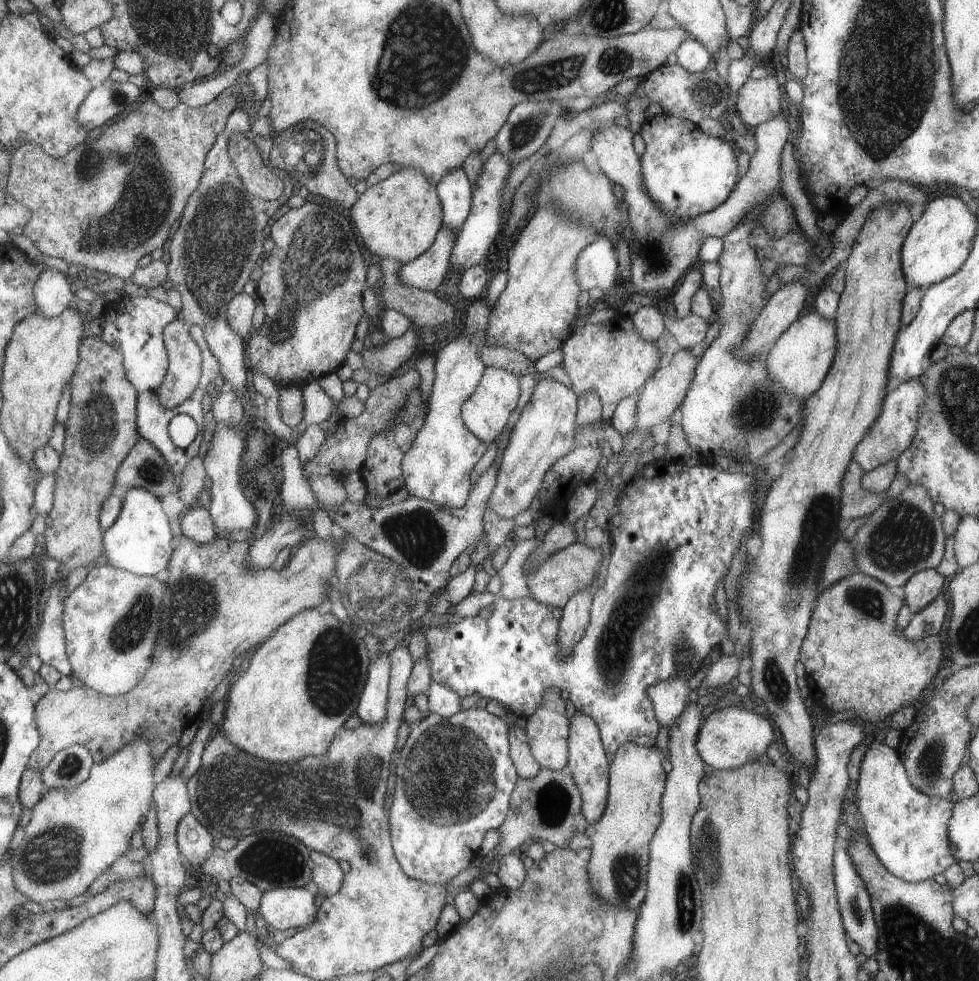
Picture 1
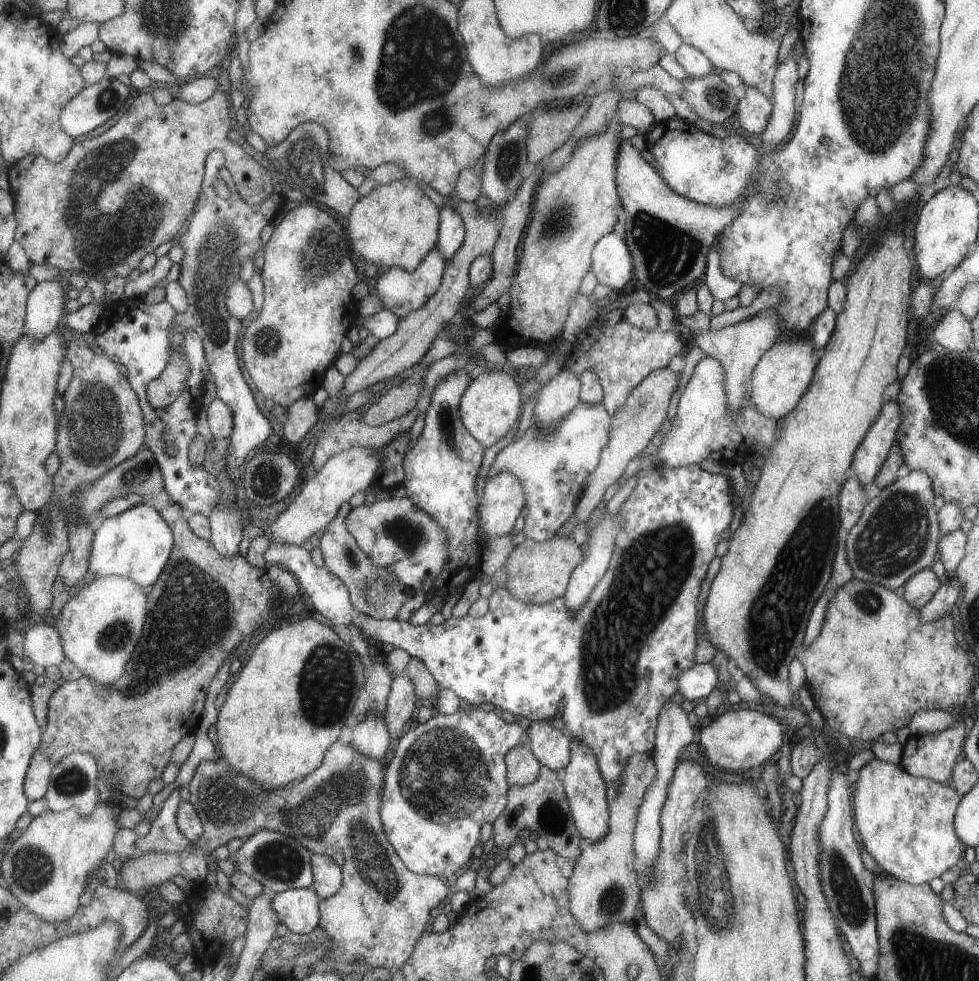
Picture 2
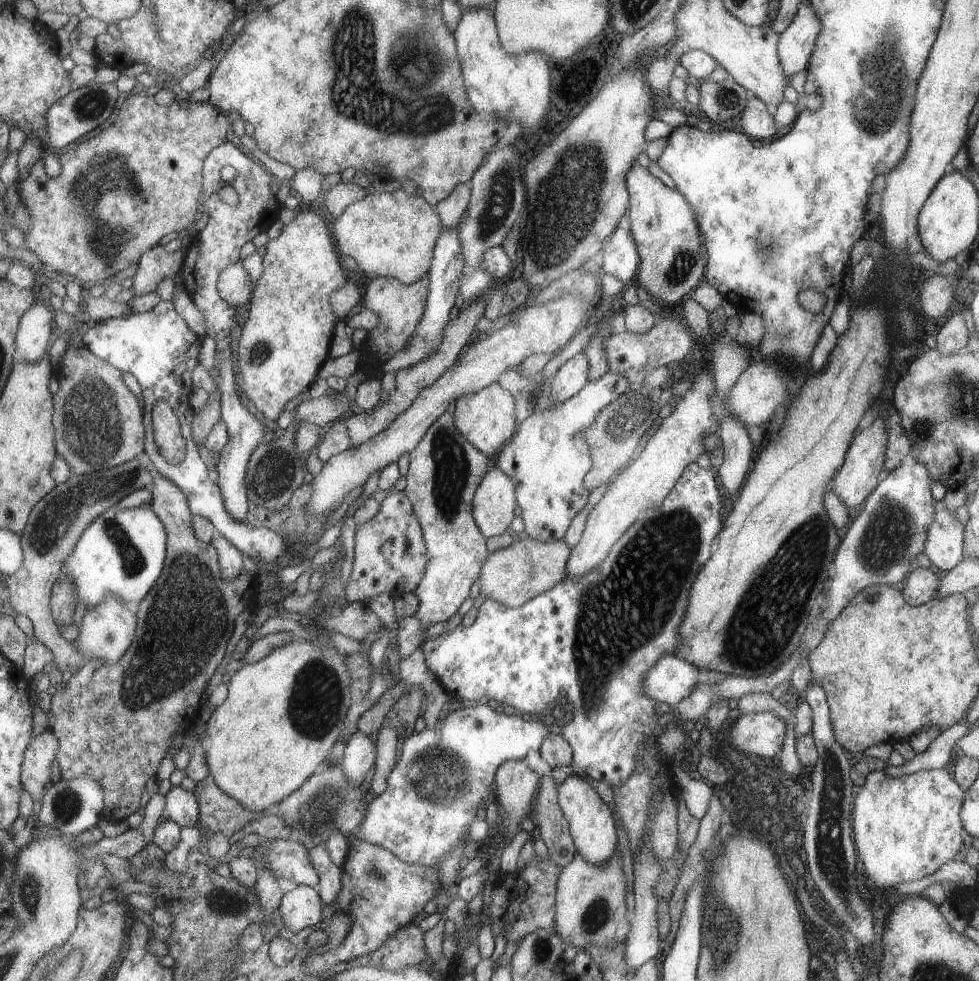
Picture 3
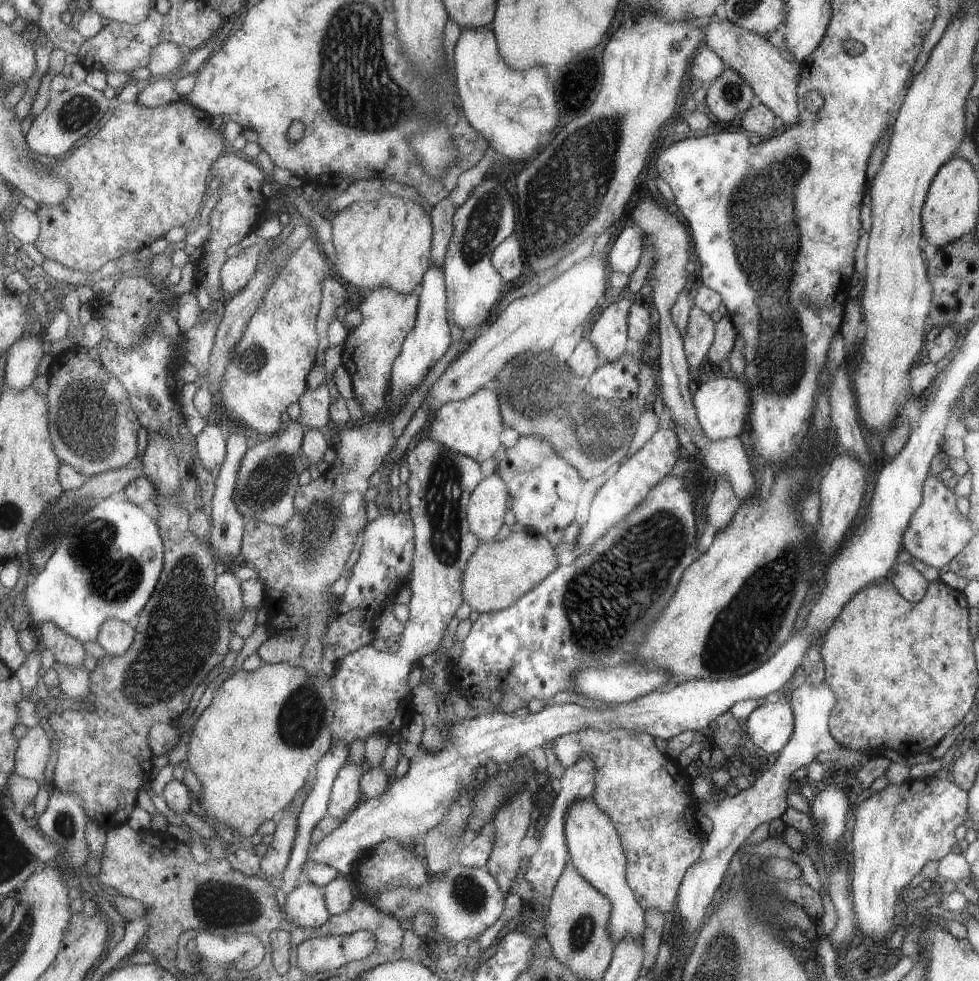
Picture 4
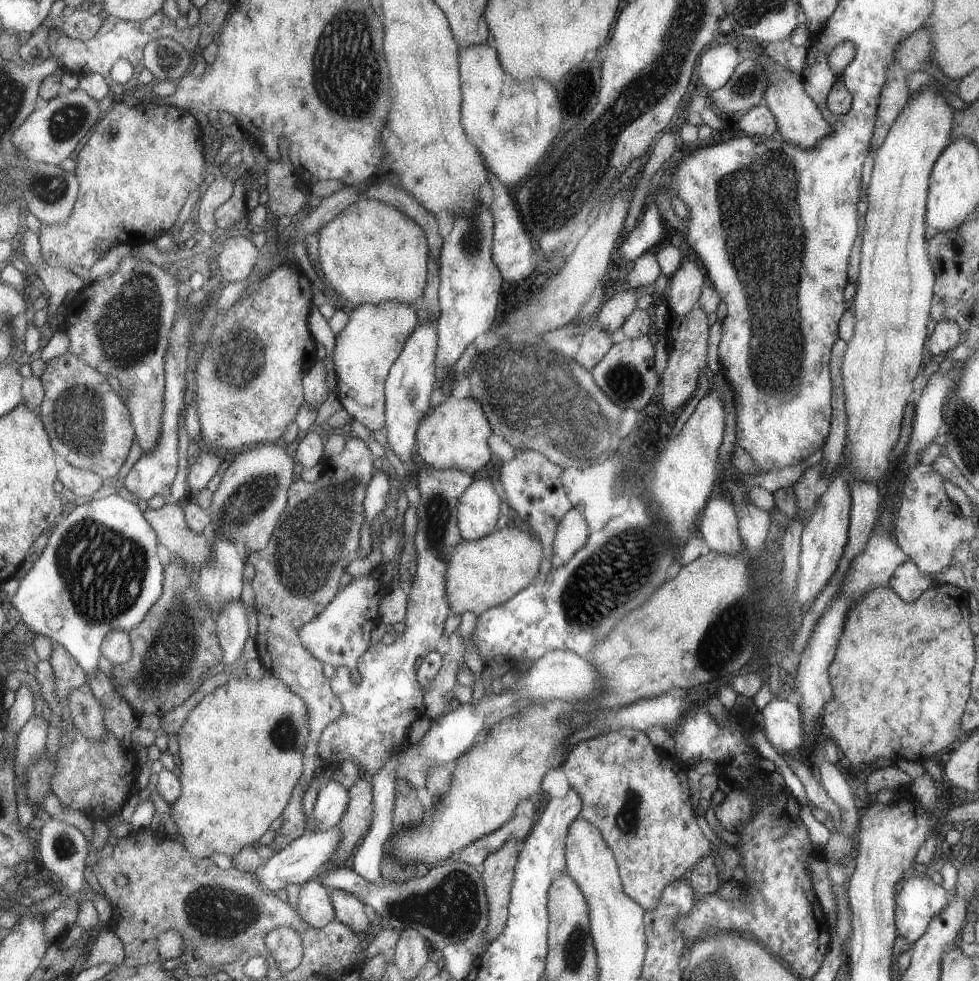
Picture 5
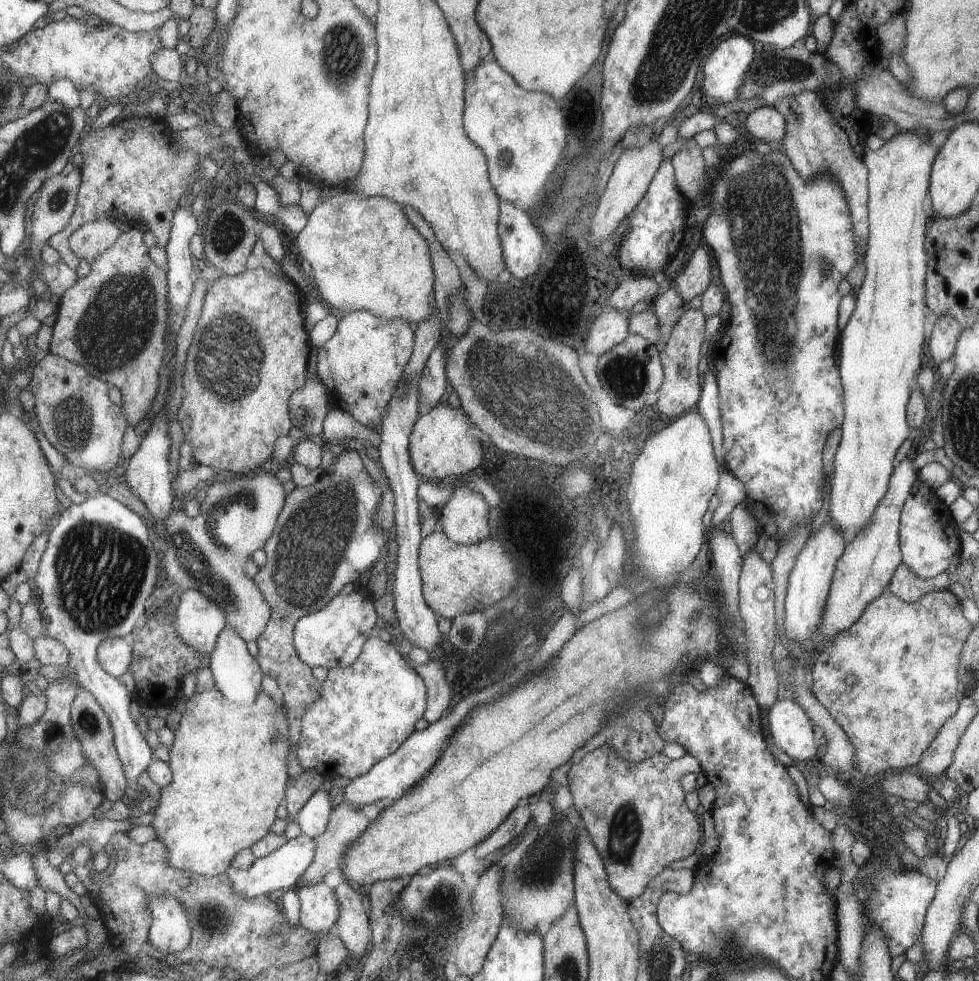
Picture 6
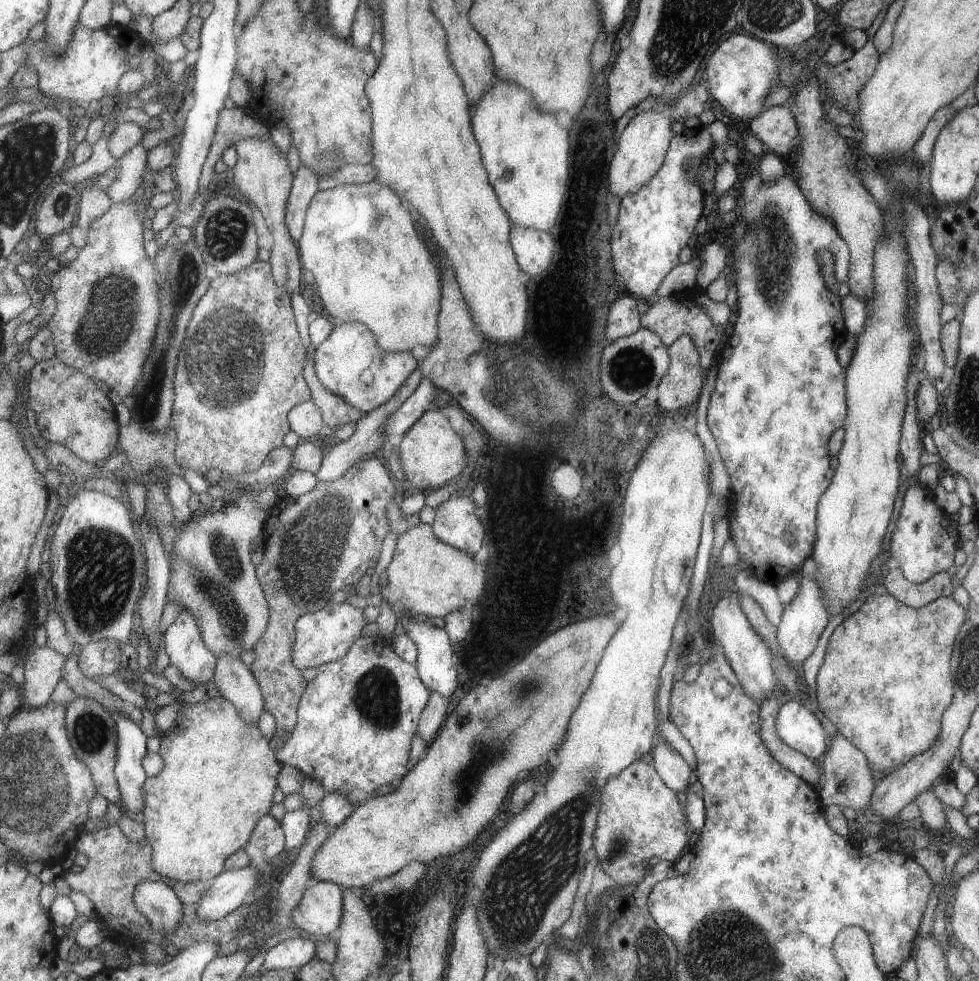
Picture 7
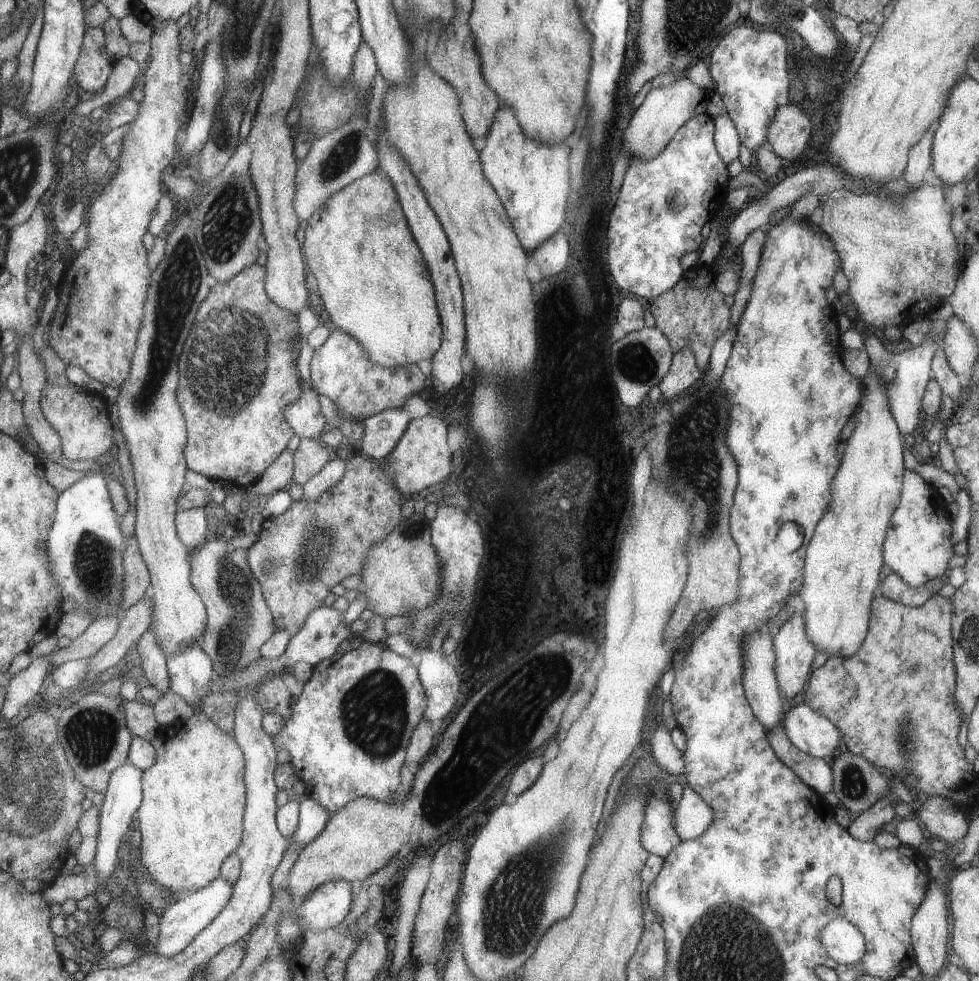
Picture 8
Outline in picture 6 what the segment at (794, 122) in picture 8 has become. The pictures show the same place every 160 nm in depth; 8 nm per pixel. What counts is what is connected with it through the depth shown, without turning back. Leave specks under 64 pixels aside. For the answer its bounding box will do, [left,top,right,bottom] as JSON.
[745,105,786,142]

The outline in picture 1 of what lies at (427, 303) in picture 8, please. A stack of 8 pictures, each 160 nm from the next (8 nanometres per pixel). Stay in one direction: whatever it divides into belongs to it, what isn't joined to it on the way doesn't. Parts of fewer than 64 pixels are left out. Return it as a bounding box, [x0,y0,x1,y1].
[351,167,444,264]

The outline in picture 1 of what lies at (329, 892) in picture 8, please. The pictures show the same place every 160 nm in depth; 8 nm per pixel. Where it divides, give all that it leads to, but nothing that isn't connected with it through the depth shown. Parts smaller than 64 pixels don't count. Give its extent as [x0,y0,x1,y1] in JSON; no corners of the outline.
[258,887,315,930]

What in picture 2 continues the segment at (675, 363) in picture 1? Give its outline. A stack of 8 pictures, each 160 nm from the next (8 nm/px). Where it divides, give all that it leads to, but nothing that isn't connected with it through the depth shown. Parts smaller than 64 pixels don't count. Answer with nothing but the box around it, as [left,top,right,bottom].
[556,366,677,537]

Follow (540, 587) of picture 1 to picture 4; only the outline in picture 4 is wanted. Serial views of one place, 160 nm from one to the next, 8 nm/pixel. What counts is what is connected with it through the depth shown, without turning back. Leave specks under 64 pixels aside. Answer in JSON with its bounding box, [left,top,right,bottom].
[463,532,558,611]

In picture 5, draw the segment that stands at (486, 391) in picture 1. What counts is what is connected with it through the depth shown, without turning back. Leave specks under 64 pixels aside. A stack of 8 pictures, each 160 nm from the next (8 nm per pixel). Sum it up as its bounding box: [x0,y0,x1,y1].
[416,396,492,475]

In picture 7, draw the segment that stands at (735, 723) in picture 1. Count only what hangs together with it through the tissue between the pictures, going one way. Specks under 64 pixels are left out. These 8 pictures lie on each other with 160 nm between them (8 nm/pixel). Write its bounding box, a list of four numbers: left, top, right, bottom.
[775,698,828,761]

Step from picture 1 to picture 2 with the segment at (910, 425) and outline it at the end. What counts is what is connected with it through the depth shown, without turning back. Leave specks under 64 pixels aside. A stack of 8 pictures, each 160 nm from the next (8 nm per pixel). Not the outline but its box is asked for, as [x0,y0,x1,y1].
[848,400,901,486]

